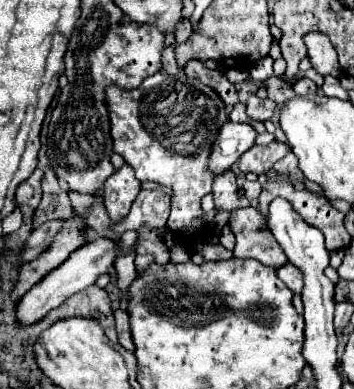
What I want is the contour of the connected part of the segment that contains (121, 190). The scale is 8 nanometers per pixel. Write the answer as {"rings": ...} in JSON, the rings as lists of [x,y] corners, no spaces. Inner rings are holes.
{"rings":[[[124,163],[120,169],[114,171],[114,175],[106,179],[102,187],[102,197],[112,221],[118,221],[128,213],[138,191],[140,191],[140,181],[134,177],[132,167],[128,163]]]}

